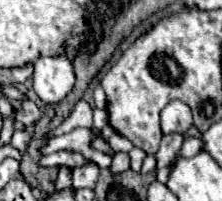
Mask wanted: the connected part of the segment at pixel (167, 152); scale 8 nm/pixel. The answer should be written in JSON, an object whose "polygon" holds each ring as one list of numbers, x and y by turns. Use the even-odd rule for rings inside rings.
{"polygon":[[163,135,161,147,159,147,157,155,155,155,157,157,157,169,167,167,175,159,181,145,183,145,183,135]]}

